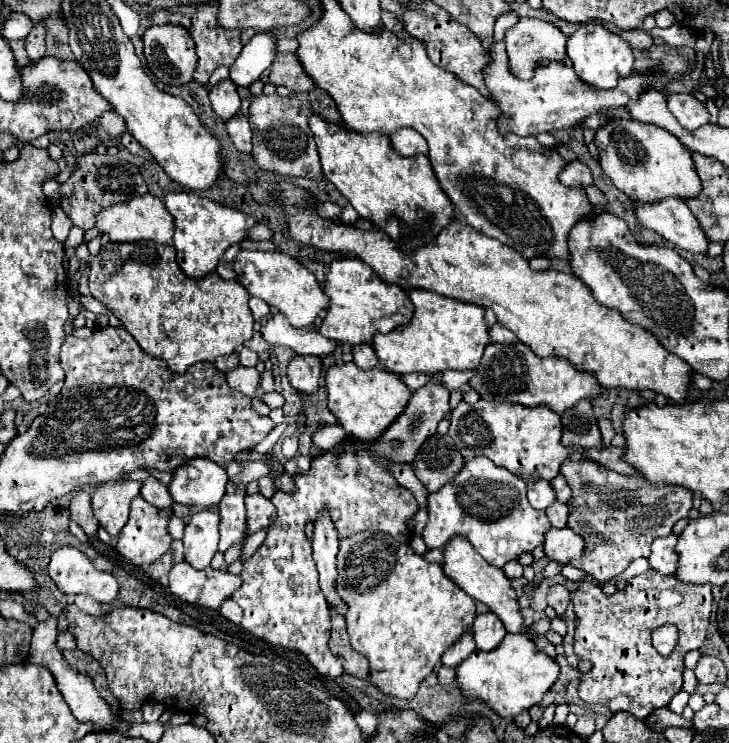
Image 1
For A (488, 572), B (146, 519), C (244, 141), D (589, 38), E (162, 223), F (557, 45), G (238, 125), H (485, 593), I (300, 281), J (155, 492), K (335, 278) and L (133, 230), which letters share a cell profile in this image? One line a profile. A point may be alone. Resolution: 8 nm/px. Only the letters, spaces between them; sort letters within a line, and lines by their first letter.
A H
B
C G
D
E L
F
I
J
K

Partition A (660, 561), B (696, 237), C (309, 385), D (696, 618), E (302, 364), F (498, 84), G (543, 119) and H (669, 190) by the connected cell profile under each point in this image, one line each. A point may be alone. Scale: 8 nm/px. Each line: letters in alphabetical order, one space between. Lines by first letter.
A
B
C E
D
F G
H

